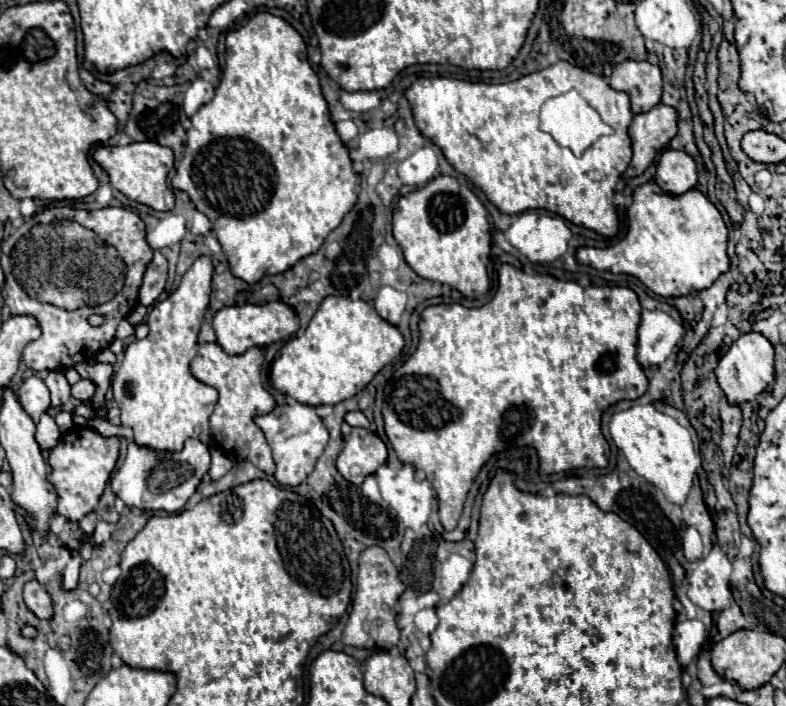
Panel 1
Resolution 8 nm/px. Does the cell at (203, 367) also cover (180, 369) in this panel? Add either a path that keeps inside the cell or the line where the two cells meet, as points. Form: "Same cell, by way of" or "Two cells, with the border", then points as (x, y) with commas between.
Two cells, with the border (199, 345), (198, 353), (190, 362), (190, 372), (194, 378), (215, 388), (215, 391), (218, 391), (219, 394), (216, 407), (210, 414), (209, 422)

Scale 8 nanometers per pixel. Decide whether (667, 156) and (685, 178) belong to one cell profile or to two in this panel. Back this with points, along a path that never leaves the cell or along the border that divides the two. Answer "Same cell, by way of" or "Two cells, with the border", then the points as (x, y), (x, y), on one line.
Same cell, by way of (673, 175)

